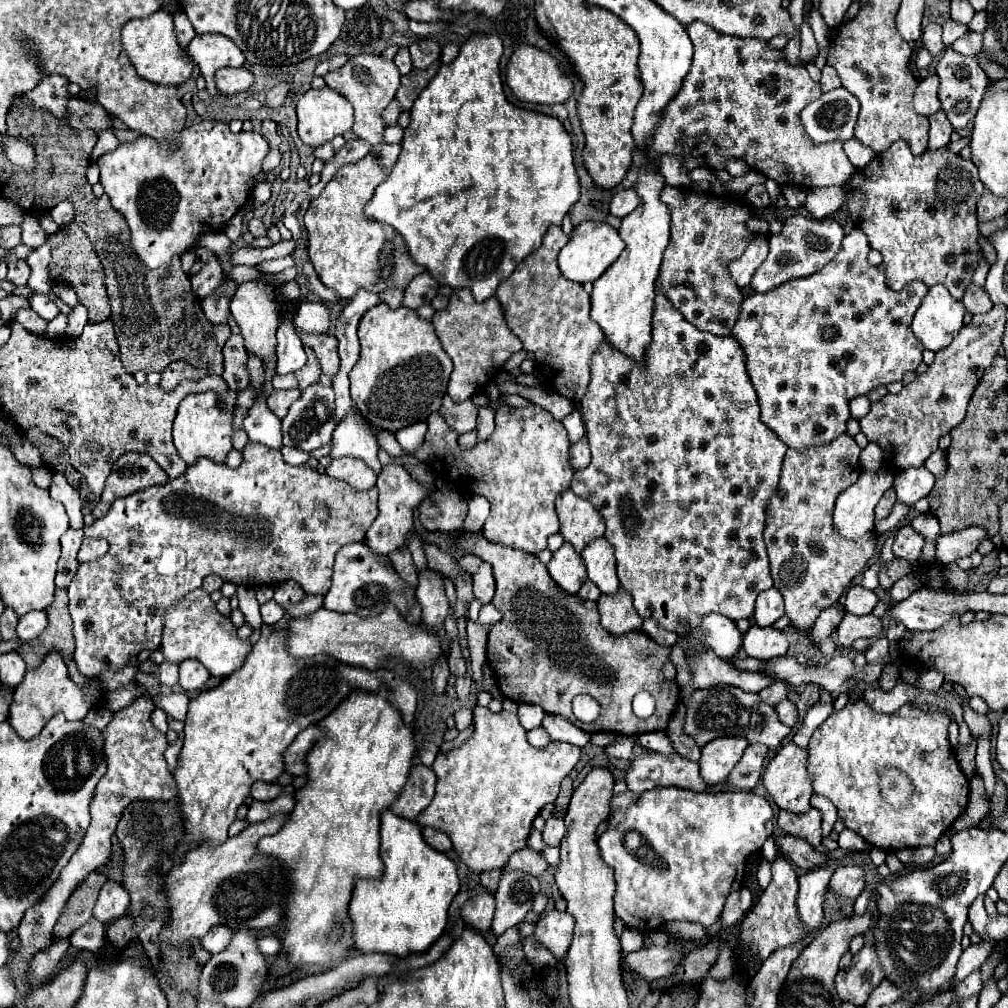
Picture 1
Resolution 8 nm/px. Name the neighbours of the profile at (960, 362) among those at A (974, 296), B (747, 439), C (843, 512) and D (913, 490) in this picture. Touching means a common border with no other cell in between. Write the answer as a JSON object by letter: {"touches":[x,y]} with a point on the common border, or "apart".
{"A":{"touches":[984,312]},"B":"apart","C":{"touches":[888,469]},"D":{"touches":[908,467]}}

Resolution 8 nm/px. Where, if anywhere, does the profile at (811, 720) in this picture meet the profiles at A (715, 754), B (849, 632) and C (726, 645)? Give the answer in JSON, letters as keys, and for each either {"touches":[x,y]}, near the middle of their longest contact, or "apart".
{"A":"apart","B":"apart","C":"apart"}

